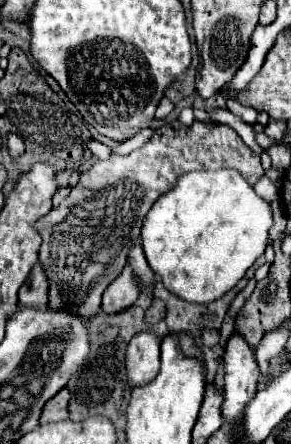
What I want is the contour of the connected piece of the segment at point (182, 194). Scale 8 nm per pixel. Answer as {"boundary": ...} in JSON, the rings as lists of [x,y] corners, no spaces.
{"boundary":[[[195,170],[181,174],[173,190],[165,192],[153,204],[141,230],[141,244],[149,266],[161,276],[167,290],[187,302],[209,304],[229,292],[265,252],[271,226],[273,212],[269,202],[257,196],[253,186],[237,170]]]}

